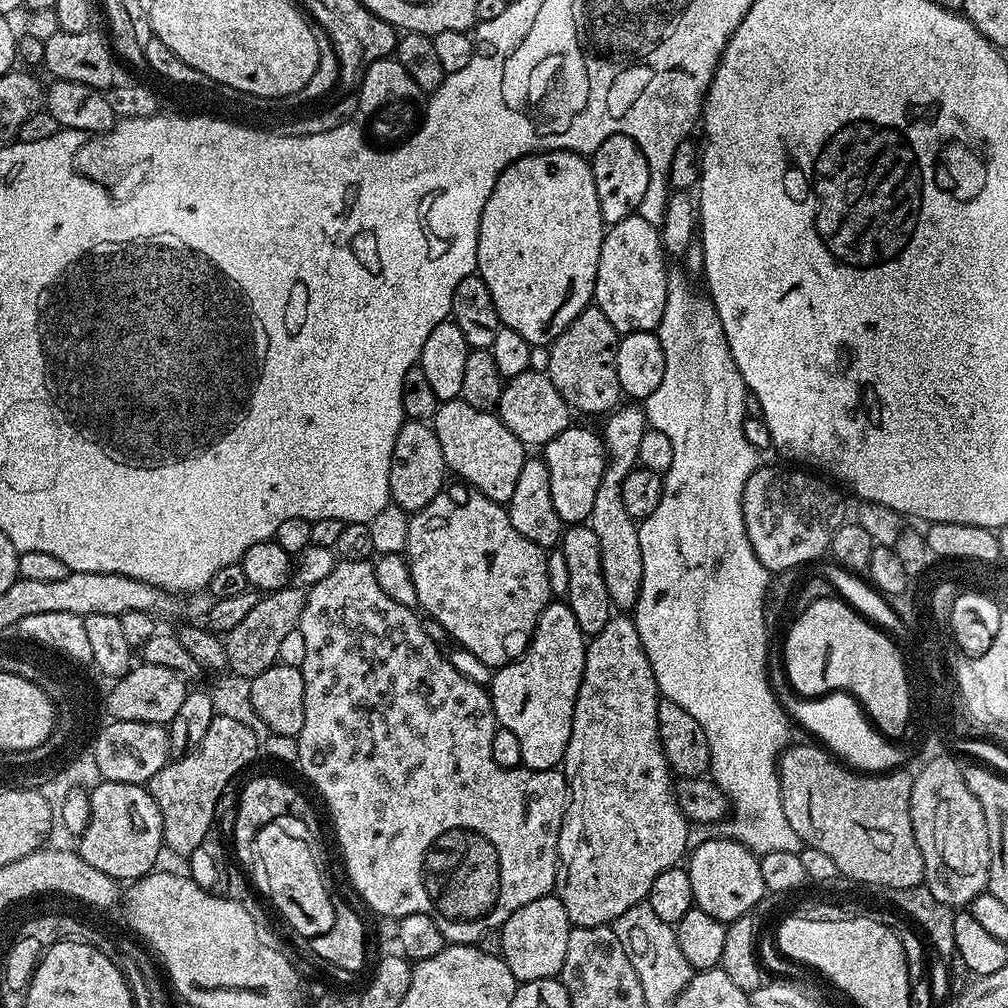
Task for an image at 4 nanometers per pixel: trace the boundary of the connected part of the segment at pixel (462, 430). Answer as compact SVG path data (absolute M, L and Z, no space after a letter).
M459 398L445 400L431 418L438 446L442 446L444 467L449 473L461 476L479 495L490 498L495 504L507 505L514 494L514 485L526 459L526 445L504 425L499 415L474 410Z

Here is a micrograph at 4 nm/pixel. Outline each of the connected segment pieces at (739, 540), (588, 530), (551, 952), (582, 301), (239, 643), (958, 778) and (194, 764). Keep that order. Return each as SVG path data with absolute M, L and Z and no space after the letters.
M669 271L666 310L662 310L662 322L658 329L662 350L666 354L666 370L662 374L662 386L658 386L658 390L654 390L654 394L650 394L642 402L644 416L650 427L654 430L662 430L662 434L666 434L666 438L670 438L670 442L673 443L674 458L670 461L670 470L663 473L662 499L654 509L654 514L650 514L638 524L638 546L642 546L642 590L634 609L634 619L638 638L642 638L644 653L646 658L650 658L650 670L654 670L654 678L660 687L661 697L678 702L678 706L682 706L682 710L686 710L686 714L690 714L698 721L698 726L702 726L712 755L710 779L728 795L731 807L735 811L736 808L740 811L741 816L734 817L735 815L733 815L723 821L723 835L727 839L736 840L739 844L745 844L751 852L757 854L774 850L799 852L802 845L798 834L794 834L790 822L786 822L786 810L782 810L780 773L778 771L778 757L785 748L789 747L790 741L793 739L793 737L791 738L793 725L790 723L790 717L785 712L779 695L774 691L774 688L772 692L772 684L768 681L770 649L768 649L768 628L764 625L764 595L768 592L770 573L767 568L762 566L762 562L758 562L758 554L754 554L754 550L750 546L750 538L746 534L746 522L742 514L744 487L750 474L754 474L757 468L761 467L762 456L754 446L750 446L750 442L746 442L746 434L744 433L746 389L742 374L730 354L730 346L726 342L722 322L718 318L711 300L703 295L700 295L701 297L693 296L692 284L687 279L689 277L683 271Z
M587 523L583 524L574 524L563 529L560 543L558 545L558 549L562 554L565 555L566 565L567 565L567 589L568 595L566 597L566 602L570 606L570 610L574 610L574 618L578 618L578 626L582 631L584 631L585 637L591 638L596 636L599 632L606 627L606 622L609 618L614 614L614 605L612 599L610 598L610 594L606 590L606 578L602 578L602 546L598 546L598 534L594 534L594 530Z
M543 896L522 910L514 910L510 918L500 925L502 934L502 959L514 974L517 982L526 980L550 980L559 977L562 962L566 962L566 942L574 925L568 921L566 906L562 906L559 896Z
M535 152L529 156L523 156L514 161L498 178L490 198L486 198L486 206L480 215L480 233L478 234L478 254L476 255L476 272L486 282L486 290L490 290L490 298L494 298L494 306L498 310L498 318L501 325L510 330L518 330L522 338L533 346L551 346L582 314L582 310L593 303L596 294L596 275L598 274L598 262L602 254L602 242L606 225L602 218L602 210L598 206L598 186L594 186L594 174L589 157L582 156L578 152Z
M289 586L261 595L254 610L250 610L250 614L246 614L246 618L242 618L242 622L238 622L238 626L234 626L234 630L223 637L228 668L232 674L251 678L262 674L262 670L281 659L280 647L287 642L291 632L293 635L299 629L302 610L308 597L303 587L296 587Z
M948 754L920 768L913 775L910 808L915 842L923 858L924 886L943 905L964 908L987 889L992 852L985 814L966 786L963 767Z
M215 715L201 741L148 780L148 793L154 802L158 802L158 810L162 814L164 848L167 851L188 858L194 850L198 850L198 846L202 846L202 842L213 831L212 819L216 816L216 807L221 807L223 792L255 758L256 747L258 750L258 741L250 726L234 718Z

